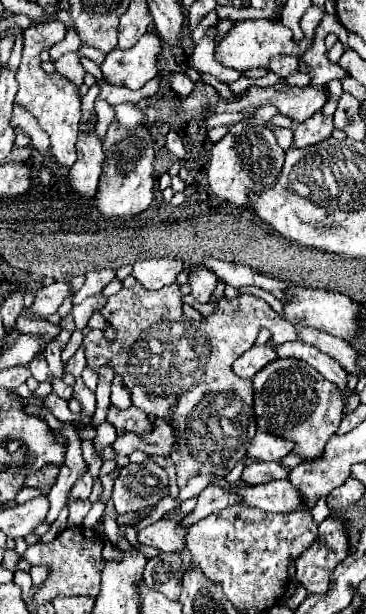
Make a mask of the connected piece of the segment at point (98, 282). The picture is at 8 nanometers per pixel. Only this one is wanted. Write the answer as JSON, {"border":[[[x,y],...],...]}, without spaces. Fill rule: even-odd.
{"border":[[[97,270],[97,272],[89,272],[87,278],[85,278],[85,284],[73,294],[73,306],[77,306],[79,302],[83,302],[85,298],[89,296],[95,296],[99,294],[111,280],[115,278],[115,272],[113,270]]]}

